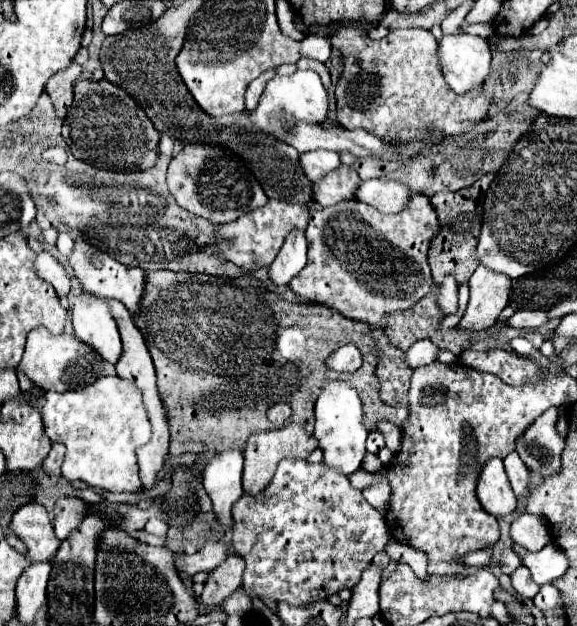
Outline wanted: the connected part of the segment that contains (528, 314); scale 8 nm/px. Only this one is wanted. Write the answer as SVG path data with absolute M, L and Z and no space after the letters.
M517 310L517 312L509 318L509 326L535 330L535 328L547 324L549 320L551 320L551 316L549 316L547 312L541 312L541 310Z

